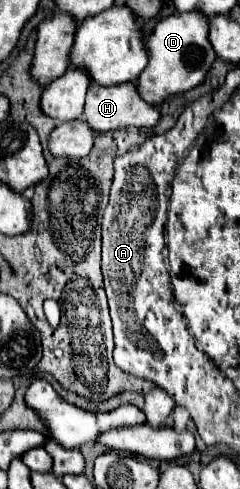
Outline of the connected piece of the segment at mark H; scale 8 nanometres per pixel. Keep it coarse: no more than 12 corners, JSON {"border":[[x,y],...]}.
{"border":[[136,82],[90,84],[84,120],[96,132],[152,128],[160,108]]}

